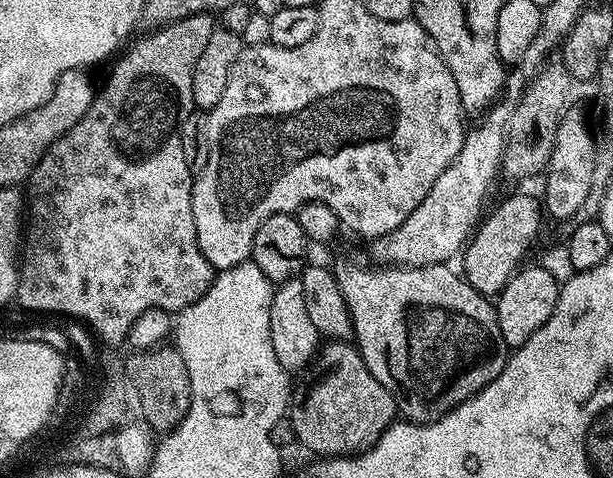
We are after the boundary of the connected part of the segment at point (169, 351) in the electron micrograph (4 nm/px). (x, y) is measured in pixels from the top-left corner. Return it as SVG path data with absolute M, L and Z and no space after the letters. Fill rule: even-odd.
M162 343L156 349L142 349L128 354L125 365L134 376L139 393L141 416L158 434L164 435L184 419L189 410L189 376L183 355L172 344Z

